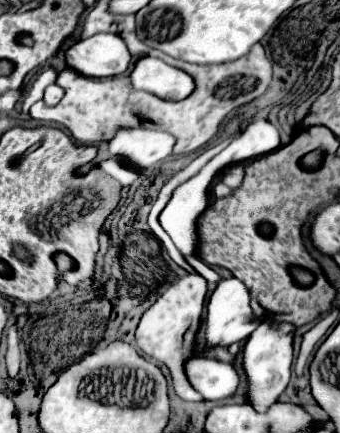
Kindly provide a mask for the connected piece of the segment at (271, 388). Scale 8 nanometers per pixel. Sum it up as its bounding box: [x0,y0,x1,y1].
[243,323,293,411]

